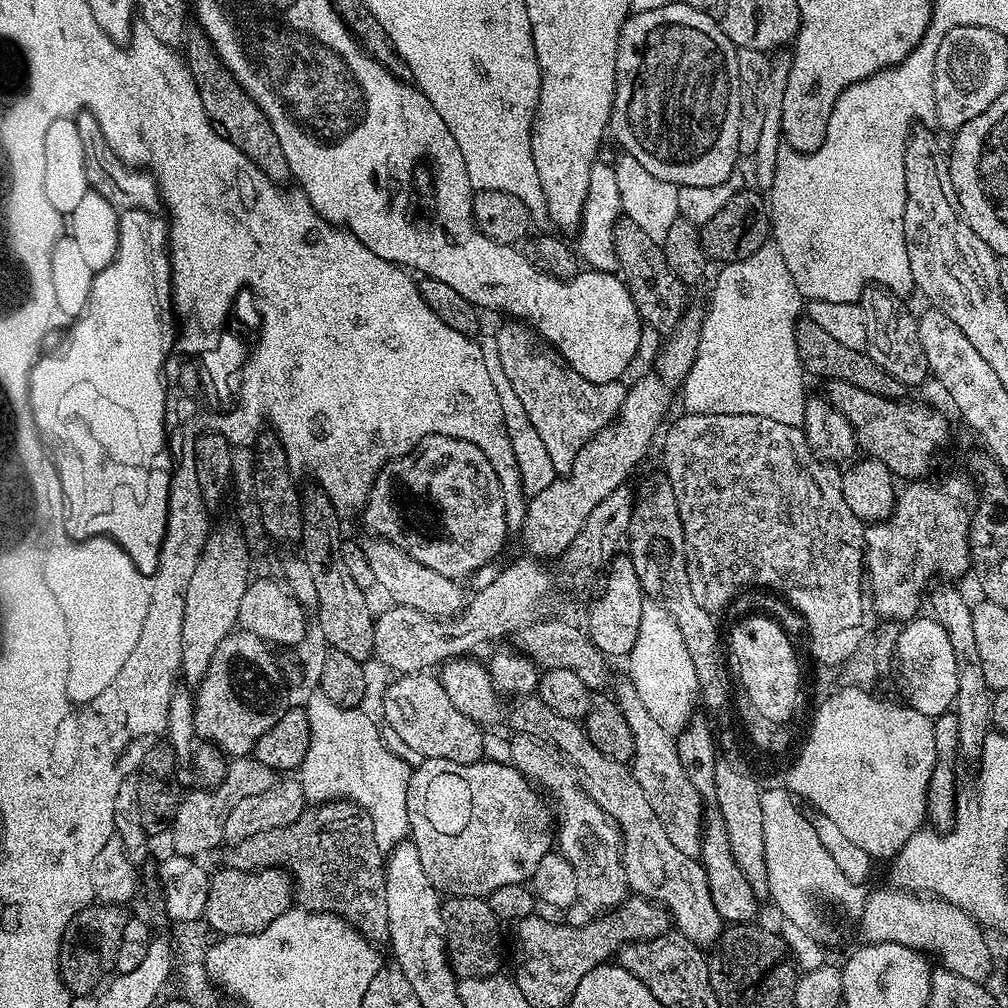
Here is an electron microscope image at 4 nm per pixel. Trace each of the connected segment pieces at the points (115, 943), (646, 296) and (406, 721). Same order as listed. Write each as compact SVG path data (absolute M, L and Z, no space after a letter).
M93 902L78 914L74 914L60 943L60 977L64 979L64 986L69 993L79 997L78 995L86 995L91 988L101 987L105 977L115 969L122 932L129 917L129 913L121 905L99 902Z
M622 218L614 226L614 250L619 275L634 298L634 306L641 321L647 327L649 324L656 332L671 334L680 325L680 319L689 307L689 285L683 284L678 274L670 270L670 262L666 262L663 247L651 241L649 235L632 220Z
M431 671L409 672L397 675L389 683L384 702L384 724L394 734L399 734L402 742L406 742L406 746L418 750L418 754L422 758L446 758L450 762L472 764L485 755L484 736L480 733L483 732L481 725L476 724L470 718L466 718L466 714L462 714L462 710L458 710L458 706L454 706L454 702L450 702L450 697L446 694L441 681L432 675Z

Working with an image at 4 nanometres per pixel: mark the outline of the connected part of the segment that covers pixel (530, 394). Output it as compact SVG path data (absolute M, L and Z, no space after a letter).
M508 323L512 324L504 324L494 332L502 368L518 394L527 417L534 424L534 429L538 430L538 435L554 462L554 470L558 474L567 474L574 466L574 458L578 458L588 440L593 440L619 417L625 385L620 380L595 384L582 378L582 374L573 370L557 354L556 349L527 324Z

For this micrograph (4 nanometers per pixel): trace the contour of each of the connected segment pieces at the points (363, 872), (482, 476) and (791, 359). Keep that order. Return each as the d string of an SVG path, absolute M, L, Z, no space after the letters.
M339 798L320 802L309 807L294 823L285 828L266 828L263 832L235 841L228 847L223 849L225 852L220 856L221 865L247 872L257 872L259 868L285 869L294 881L295 895L303 907L313 912L330 912L334 916L340 916L370 941L387 941L388 911L384 885L386 856L376 840L375 824L359 804Z
M427 436L405 456L382 466L374 478L362 515L372 531L369 533L406 550L406 554L422 562L422 566L430 566L430 570L438 570L438 574L446 574L446 578L460 582L463 576L486 567L499 554L504 539L510 535L504 490L494 466L490 466L486 454L478 450L478 446L449 436Z
M773 240L764 243L749 258L744 258L738 262L723 265L720 272L716 276L710 302L708 304L708 312L705 311L700 325L700 336L698 344L698 354L695 355L694 365L689 370L686 379L682 385L682 400L687 413L742 413L754 412L758 417L766 417L774 419L774 422L780 422L783 425L794 425L801 427L804 423L805 404L808 397L808 391L804 388L804 380L806 381L806 373L801 366L801 359L798 358L796 323L800 319L803 308L804 299L798 293L798 286L794 283L794 278L787 269L786 262L783 261L782 252Z

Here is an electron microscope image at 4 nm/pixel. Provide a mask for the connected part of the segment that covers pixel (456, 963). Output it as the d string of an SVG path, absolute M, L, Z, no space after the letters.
M453 896L443 901L448 934L448 963L457 977L494 976L500 969L500 928L502 922L490 910L487 899L479 896Z

